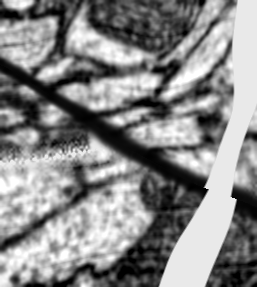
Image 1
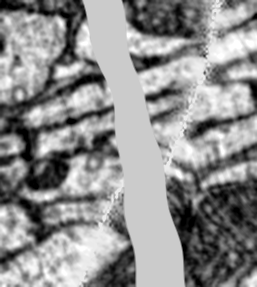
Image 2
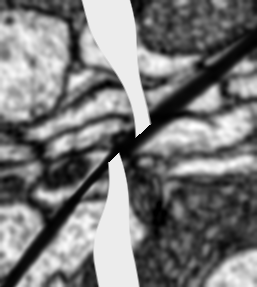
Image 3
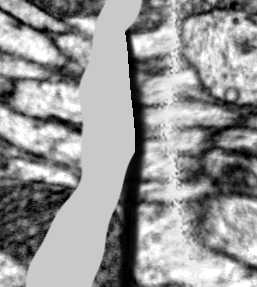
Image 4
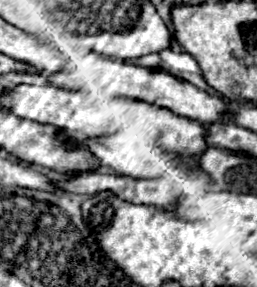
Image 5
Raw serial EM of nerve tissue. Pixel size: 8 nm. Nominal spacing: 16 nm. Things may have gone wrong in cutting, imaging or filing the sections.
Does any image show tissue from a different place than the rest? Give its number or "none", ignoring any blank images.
none

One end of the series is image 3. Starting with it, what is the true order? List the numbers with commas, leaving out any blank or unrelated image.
3, 4, 2, 1, 5

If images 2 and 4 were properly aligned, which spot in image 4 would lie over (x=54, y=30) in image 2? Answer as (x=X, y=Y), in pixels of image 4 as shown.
(x=193, y=32)

